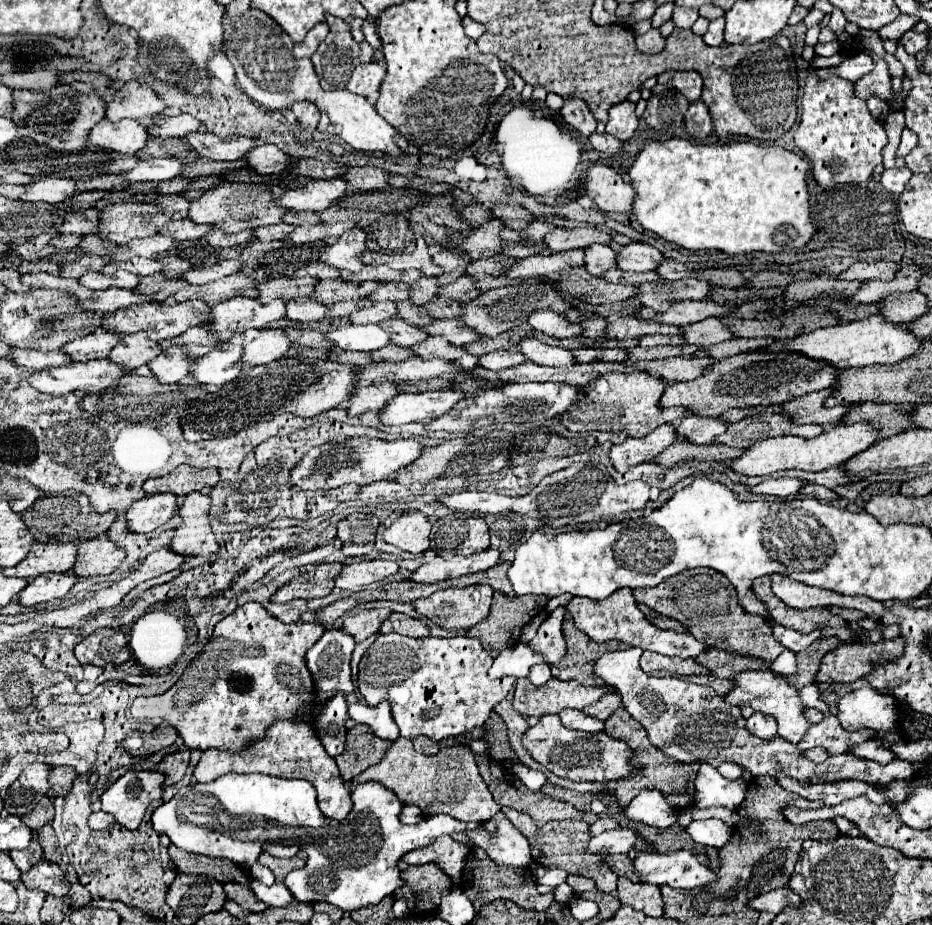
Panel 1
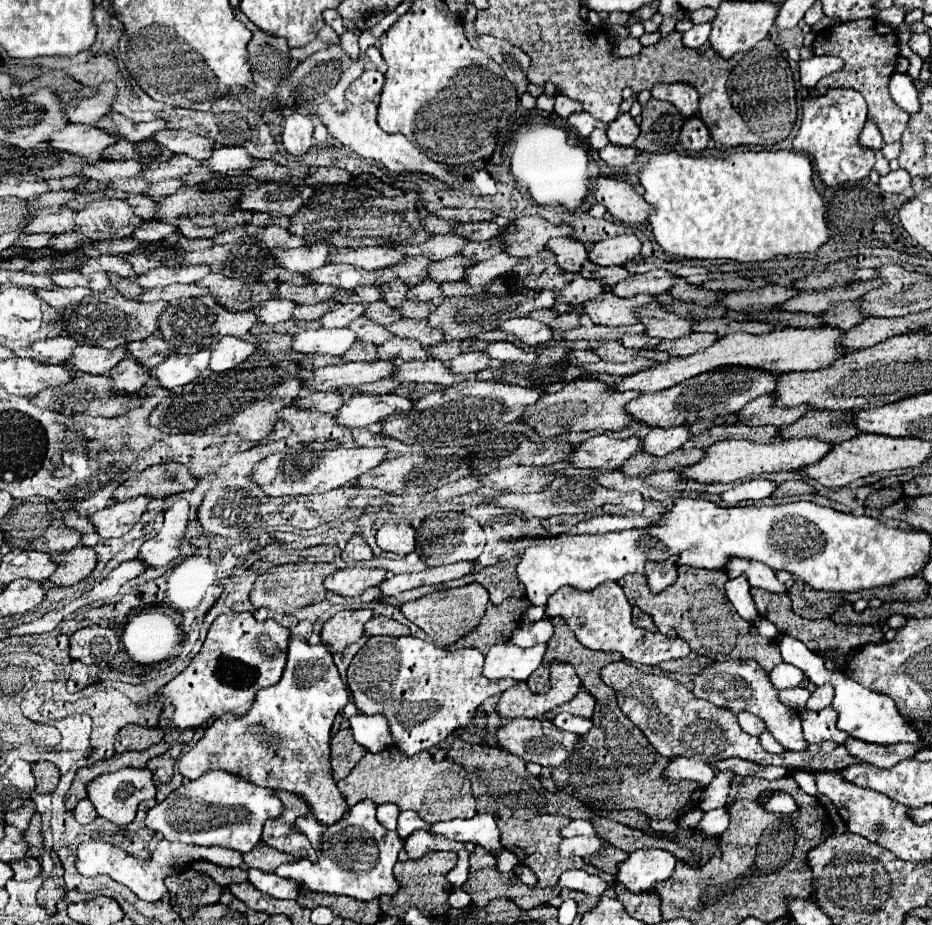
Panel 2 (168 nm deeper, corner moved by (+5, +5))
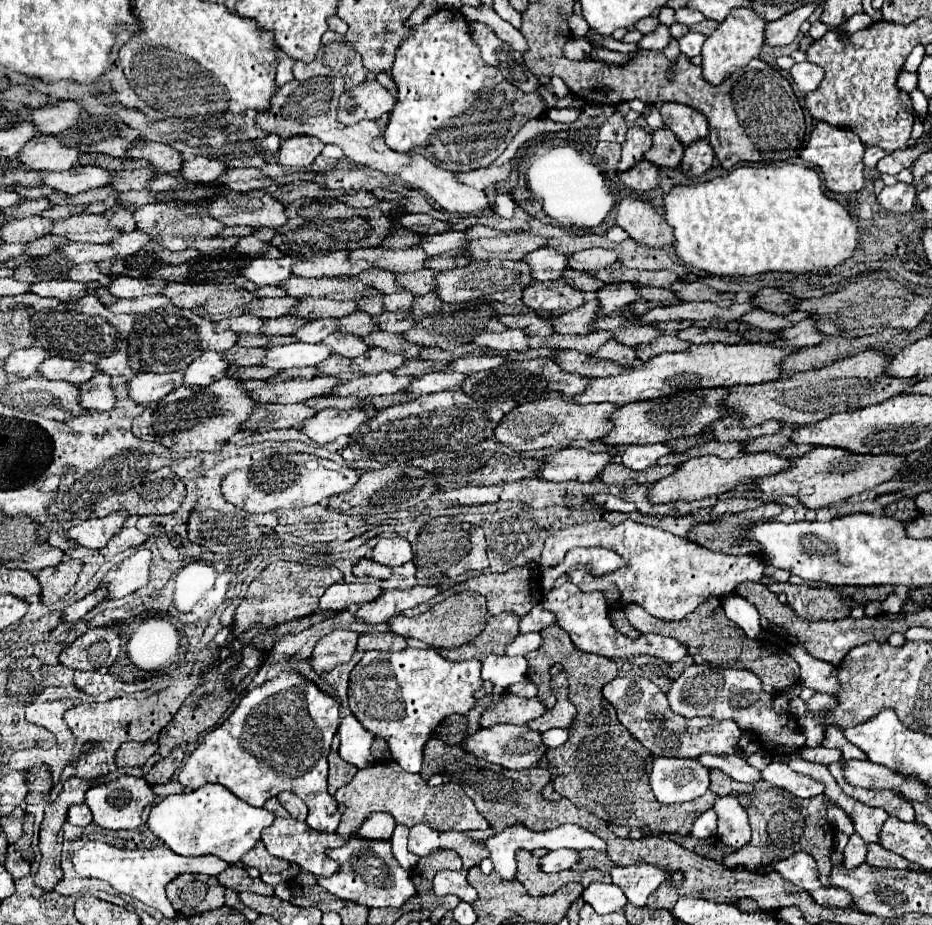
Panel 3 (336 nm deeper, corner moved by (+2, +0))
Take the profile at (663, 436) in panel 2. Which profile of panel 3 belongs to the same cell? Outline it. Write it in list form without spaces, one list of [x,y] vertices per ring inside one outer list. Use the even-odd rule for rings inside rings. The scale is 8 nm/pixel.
[[[637,444],[637,446],[629,446],[621,454],[621,460],[631,470],[645,470],[649,466],[655,466],[657,460],[669,452],[671,448],[667,444]]]

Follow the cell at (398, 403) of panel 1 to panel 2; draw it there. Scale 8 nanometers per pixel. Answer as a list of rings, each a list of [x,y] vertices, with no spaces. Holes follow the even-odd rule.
[[[352,395],[342,403],[336,413],[336,425],[340,427],[366,427],[378,423],[394,413],[404,413],[412,407],[412,399],[402,395]]]

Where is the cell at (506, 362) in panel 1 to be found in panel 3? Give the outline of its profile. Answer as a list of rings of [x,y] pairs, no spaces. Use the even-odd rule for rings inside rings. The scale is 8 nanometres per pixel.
[[[429,372],[429,374],[423,374],[421,378],[415,378],[407,392],[411,392],[417,398],[423,394],[441,392],[441,390],[459,390],[459,384],[463,384],[465,378],[467,376],[459,372]]]

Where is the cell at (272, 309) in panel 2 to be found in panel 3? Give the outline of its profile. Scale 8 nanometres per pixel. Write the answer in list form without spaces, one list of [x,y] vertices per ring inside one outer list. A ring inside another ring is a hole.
[[[243,314],[243,316],[239,316],[239,318],[225,318],[225,320],[221,320],[221,322],[217,322],[217,330],[233,330],[233,332],[261,332],[261,328],[263,328],[263,324],[265,324],[265,320],[259,320],[259,316],[247,316],[247,314]]]

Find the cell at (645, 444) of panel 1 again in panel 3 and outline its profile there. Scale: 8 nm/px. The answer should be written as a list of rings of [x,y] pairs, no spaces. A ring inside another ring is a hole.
[[[563,448],[557,454],[545,458],[545,466],[539,472],[541,478],[551,482],[591,482],[611,464],[613,456],[609,452],[589,452],[585,448]]]

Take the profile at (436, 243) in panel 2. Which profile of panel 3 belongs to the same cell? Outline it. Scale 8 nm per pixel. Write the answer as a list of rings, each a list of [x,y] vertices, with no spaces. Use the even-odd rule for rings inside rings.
[[[367,248],[367,250],[353,250],[349,254],[351,258],[363,258],[373,262],[377,268],[389,270],[389,272],[415,272],[425,268],[425,260],[429,258],[429,254],[419,248]]]

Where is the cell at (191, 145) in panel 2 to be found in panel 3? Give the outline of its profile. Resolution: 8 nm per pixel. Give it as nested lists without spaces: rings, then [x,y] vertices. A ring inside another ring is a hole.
[[[137,140],[129,150],[129,158],[147,158],[155,170],[175,174],[175,168],[179,168],[179,160],[183,160],[181,152],[169,144],[163,142],[149,142],[149,140]]]

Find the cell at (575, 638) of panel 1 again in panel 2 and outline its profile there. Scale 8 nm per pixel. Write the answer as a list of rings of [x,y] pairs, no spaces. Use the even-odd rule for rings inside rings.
[[[552,617],[550,623],[554,625],[554,635],[546,643],[546,653],[540,667],[526,681],[530,691],[544,693],[544,687],[548,687],[548,675],[544,671],[554,659],[560,659],[574,667],[582,687],[596,699],[592,729],[578,739],[572,755],[560,767],[552,769],[552,779],[556,787],[596,809],[602,809],[602,811],[638,809],[646,817],[658,819],[658,821],[664,821],[664,819],[676,821],[684,813],[696,809],[700,803],[702,787],[692,781],[684,781],[680,783],[680,787],[668,787],[668,783],[664,783],[664,777],[660,775],[660,771],[664,763],[668,763],[668,759],[662,757],[648,743],[648,739],[644,739],[644,733],[634,723],[628,723],[628,717],[618,707],[616,693],[612,691],[612,687],[606,687],[600,681],[602,667],[614,661],[622,661],[622,655],[612,651],[592,651],[582,647],[560,617]]]

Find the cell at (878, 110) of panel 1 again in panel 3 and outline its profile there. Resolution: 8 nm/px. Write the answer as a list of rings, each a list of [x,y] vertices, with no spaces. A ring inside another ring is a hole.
[[[867,146],[867,150],[865,150],[865,166],[875,168],[877,162],[879,162],[883,156],[885,156],[885,150],[881,150],[881,148],[877,148],[877,146]]]

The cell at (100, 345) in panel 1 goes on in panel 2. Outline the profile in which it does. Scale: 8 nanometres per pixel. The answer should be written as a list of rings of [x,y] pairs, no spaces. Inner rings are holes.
[[[52,337],[48,341],[38,341],[30,345],[30,359],[36,363],[60,365],[68,359],[72,347],[76,347],[76,341],[72,341],[70,337]]]

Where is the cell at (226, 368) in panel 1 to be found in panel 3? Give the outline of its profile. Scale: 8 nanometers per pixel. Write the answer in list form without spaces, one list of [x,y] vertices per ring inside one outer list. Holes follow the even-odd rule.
[[[143,372],[129,382],[129,396],[139,404],[159,402],[163,396],[173,392],[183,384],[183,372]]]

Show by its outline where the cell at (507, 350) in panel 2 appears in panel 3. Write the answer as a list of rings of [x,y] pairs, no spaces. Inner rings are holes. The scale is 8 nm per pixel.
[[[465,356],[459,360],[453,360],[447,370],[455,370],[455,372],[463,372],[463,374],[471,374],[471,372],[479,372],[479,370],[491,370],[495,366],[501,366],[503,362],[507,362],[507,358],[503,356]]]

